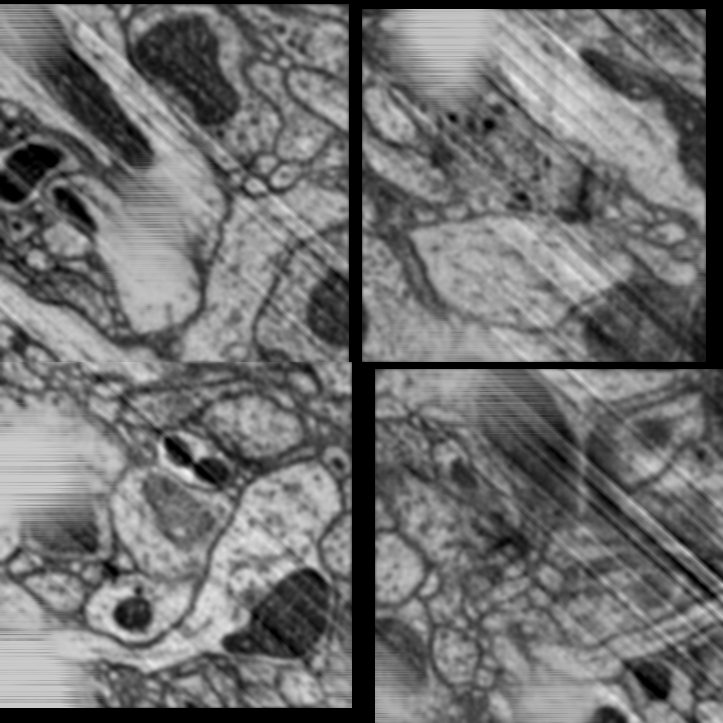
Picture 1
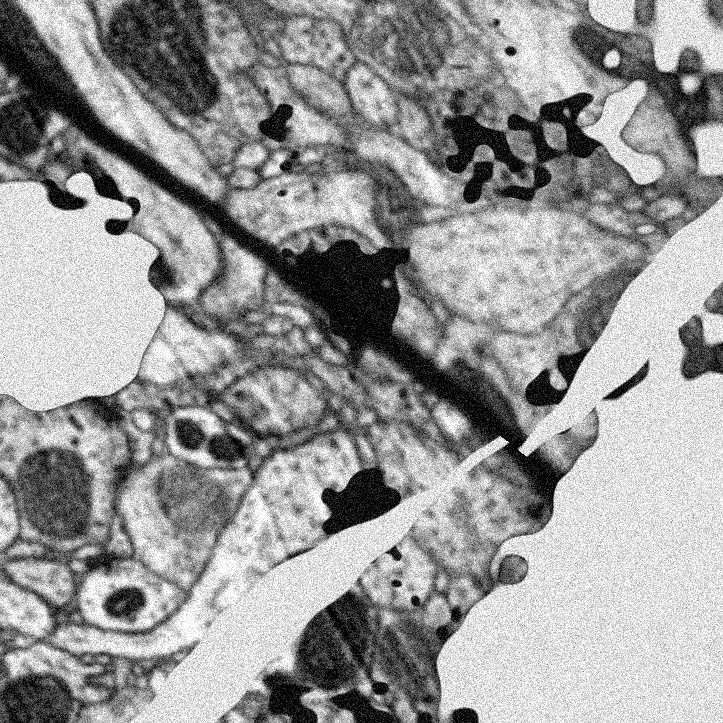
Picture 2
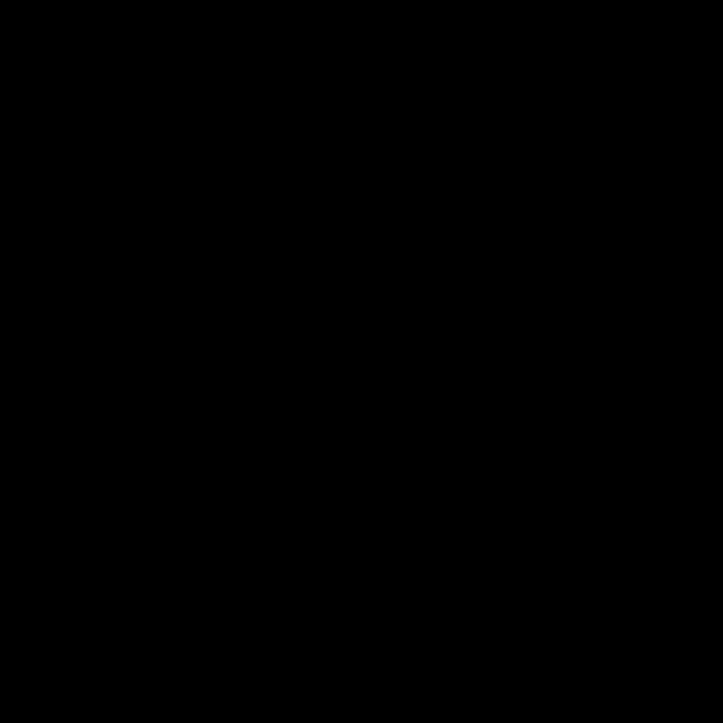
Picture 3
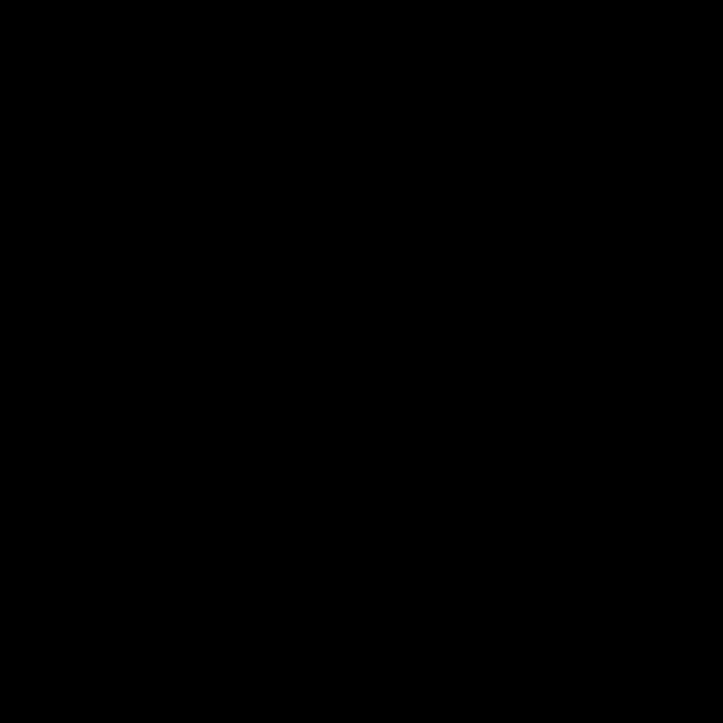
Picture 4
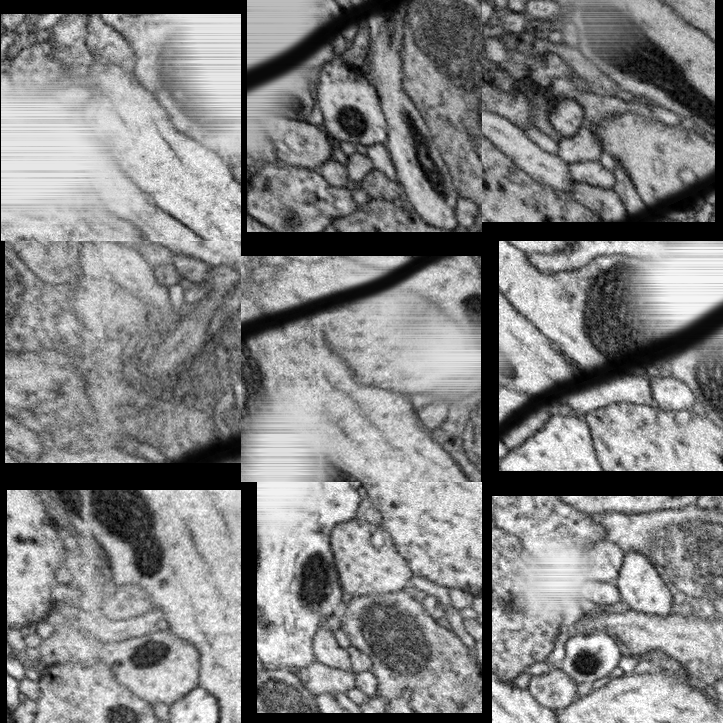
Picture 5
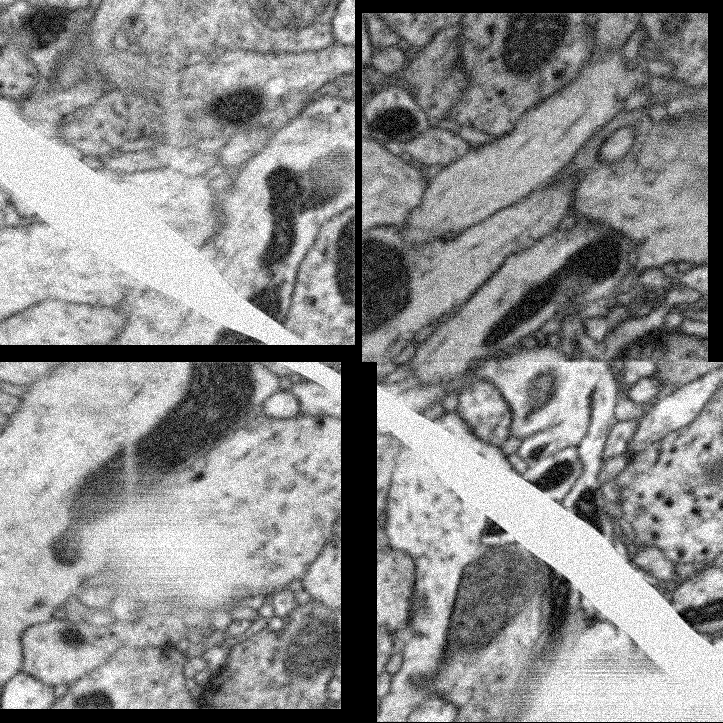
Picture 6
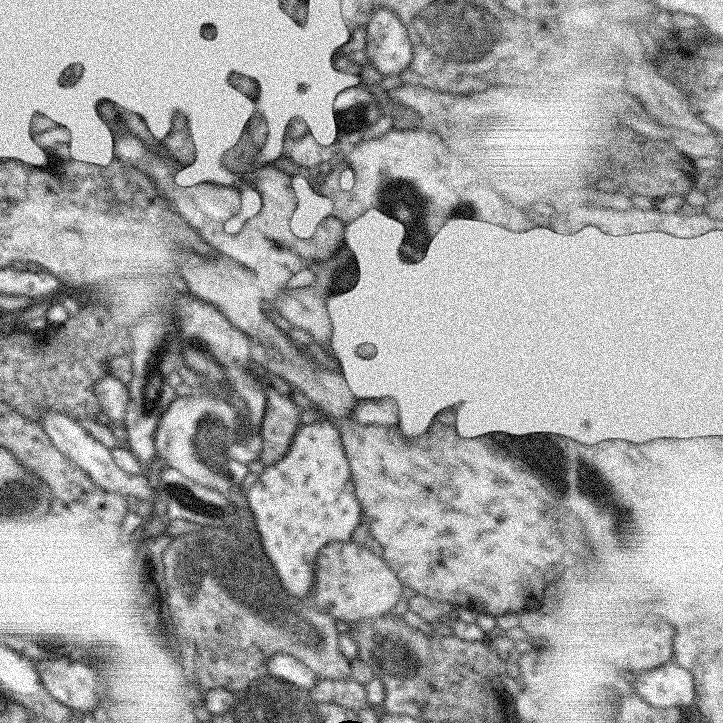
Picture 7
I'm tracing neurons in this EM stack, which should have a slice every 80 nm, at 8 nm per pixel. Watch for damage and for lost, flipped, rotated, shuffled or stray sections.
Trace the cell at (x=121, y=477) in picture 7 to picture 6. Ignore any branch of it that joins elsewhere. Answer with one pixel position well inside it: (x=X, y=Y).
(x=672, y=413)

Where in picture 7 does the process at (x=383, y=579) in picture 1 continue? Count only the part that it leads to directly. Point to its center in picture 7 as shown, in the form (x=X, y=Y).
(x=351, y=584)

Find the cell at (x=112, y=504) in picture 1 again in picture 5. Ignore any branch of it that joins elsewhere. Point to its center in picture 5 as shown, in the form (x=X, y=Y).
(x=446, y=50)

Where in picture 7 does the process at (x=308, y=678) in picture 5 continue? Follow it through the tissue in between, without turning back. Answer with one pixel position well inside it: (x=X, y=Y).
(x=347, y=693)

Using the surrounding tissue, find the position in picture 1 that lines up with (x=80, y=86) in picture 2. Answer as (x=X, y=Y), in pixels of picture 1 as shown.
(x=110, y=97)

